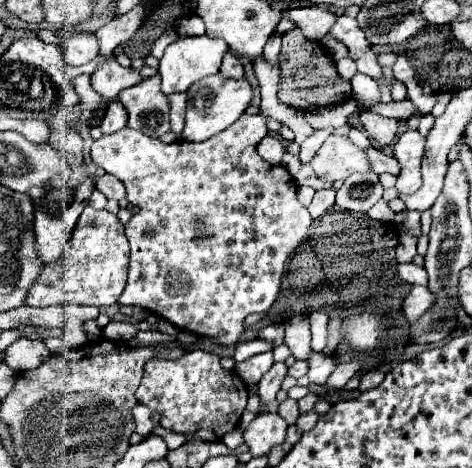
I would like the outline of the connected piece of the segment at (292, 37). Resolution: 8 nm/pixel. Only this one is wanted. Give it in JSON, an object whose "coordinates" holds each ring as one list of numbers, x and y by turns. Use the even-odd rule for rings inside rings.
{"coordinates":[[296,28,282,36,282,50,280,50,280,86,278,86,278,100,298,110,314,110,320,106,332,106,348,100,350,82,344,80,336,72,334,60,324,52,324,48,312,40,306,40,304,34]]}

